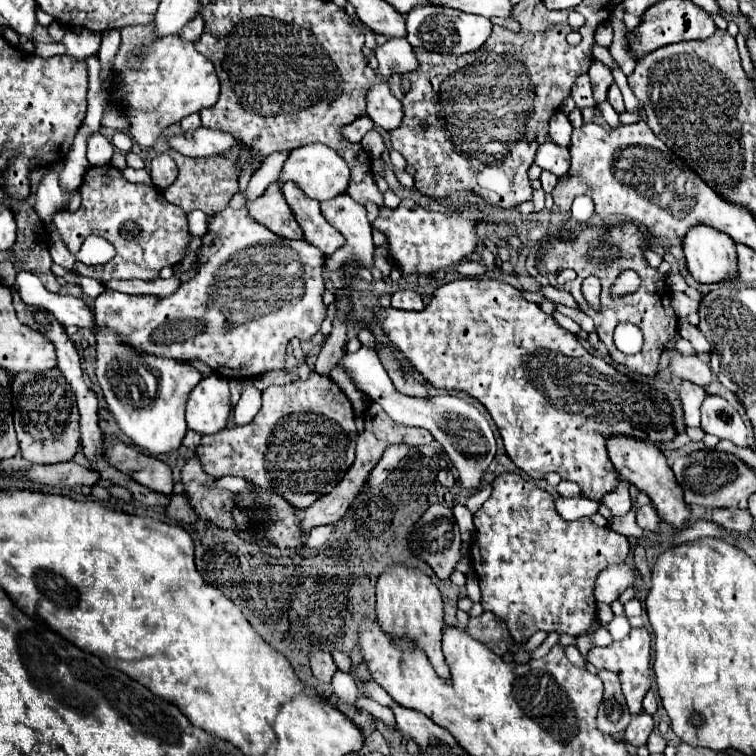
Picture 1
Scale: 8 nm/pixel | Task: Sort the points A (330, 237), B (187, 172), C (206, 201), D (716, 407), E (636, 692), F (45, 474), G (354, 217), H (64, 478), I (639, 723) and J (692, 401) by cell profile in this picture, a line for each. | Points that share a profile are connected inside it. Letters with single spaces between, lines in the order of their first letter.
A
B C
D
E
F H
G
I
J

